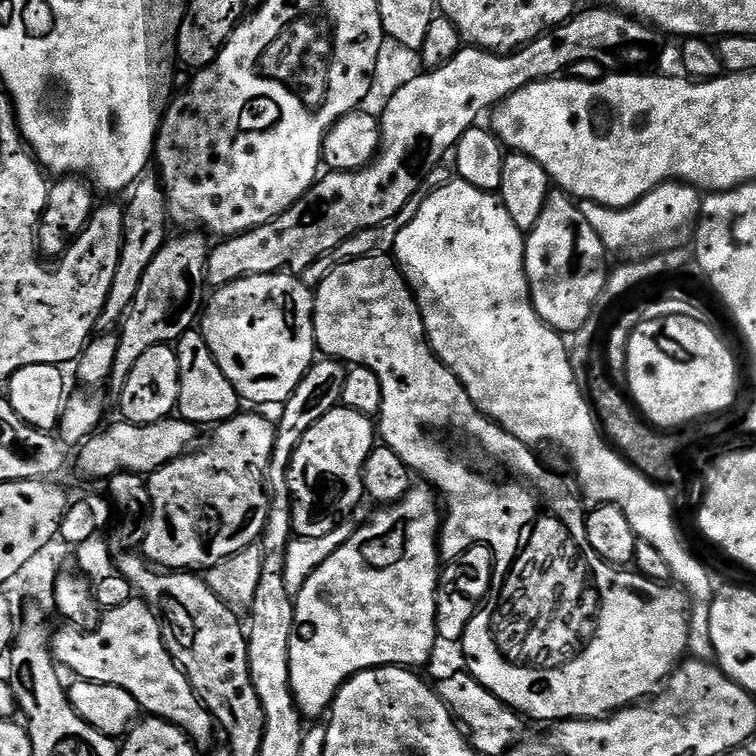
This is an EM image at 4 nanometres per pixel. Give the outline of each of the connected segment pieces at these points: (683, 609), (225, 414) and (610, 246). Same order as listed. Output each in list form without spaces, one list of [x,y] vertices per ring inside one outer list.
[[[371,254],[336,265],[314,289],[314,299],[316,305],[312,311],[312,321],[317,349],[325,357],[341,361],[348,366],[374,370],[374,374],[378,374],[378,382],[382,382],[382,406],[378,417],[379,439],[390,450],[394,450],[394,454],[398,454],[398,458],[402,458],[404,465],[415,475],[417,472],[424,479],[421,481],[431,485],[442,497],[446,505],[440,526],[443,549],[445,546],[448,550],[454,548],[465,550],[475,544],[487,544],[491,549],[494,561],[492,592],[496,594],[500,592],[504,599],[491,601],[491,604],[493,603],[492,616],[477,615],[474,623],[466,626],[467,634],[462,641],[462,649],[464,648],[464,660],[468,663],[466,665],[468,675],[473,676],[482,687],[495,694],[513,712],[529,721],[530,719],[548,720],[547,722],[594,720],[619,712],[621,708],[627,708],[651,697],[676,671],[678,665],[685,659],[688,650],[688,602],[683,591],[679,587],[669,586],[658,580],[647,580],[635,570],[625,570],[623,567],[607,564],[594,550],[594,546],[590,546],[590,538],[586,538],[586,508],[581,497],[575,491],[572,493],[564,485],[563,478],[555,476],[532,453],[535,451],[529,445],[514,438],[514,434],[502,430],[479,408],[476,408],[470,394],[466,394],[462,382],[458,382],[456,375],[433,354],[431,346],[428,345],[428,338],[424,335],[424,323],[420,308],[416,305],[416,298],[412,295],[408,281],[404,279],[404,275],[391,255]]]
[[[198,330],[182,334],[175,341],[178,370],[180,371],[180,402],[178,405],[179,419],[188,420],[191,424],[215,426],[224,424],[241,411],[240,395],[234,390],[230,378],[222,374],[222,366],[210,354],[210,346],[206,346],[206,338]]]
[[[669,182],[659,184],[657,188],[650,190],[650,194],[628,208],[607,208],[589,200],[579,201],[579,206],[582,218],[586,218],[586,222],[594,226],[594,234],[602,238],[605,252],[629,261],[645,260],[666,250],[685,247],[693,239],[701,219],[701,203],[701,193],[692,185]]]

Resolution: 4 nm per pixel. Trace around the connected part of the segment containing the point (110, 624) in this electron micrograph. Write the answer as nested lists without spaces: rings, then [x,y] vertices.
[[[133,598],[122,606],[109,608],[103,613],[100,625],[93,632],[60,626],[52,637],[52,654],[57,665],[69,668],[73,677],[106,686],[122,686],[126,694],[134,694],[141,709],[149,717],[164,720],[181,728],[197,749],[204,750],[212,744],[214,721],[207,708],[192,688],[184,669],[173,660],[160,632],[160,621],[143,599]]]

